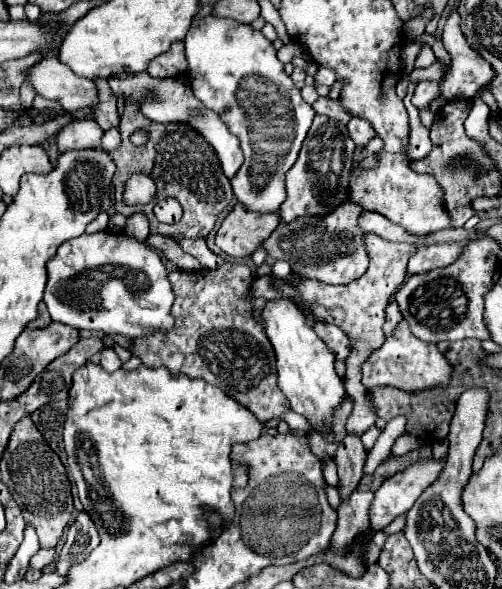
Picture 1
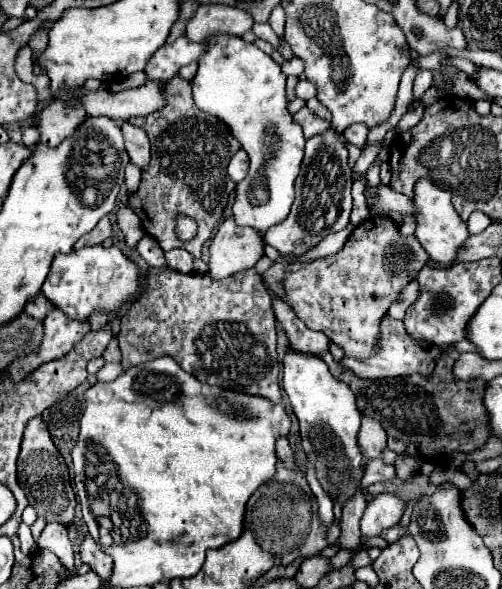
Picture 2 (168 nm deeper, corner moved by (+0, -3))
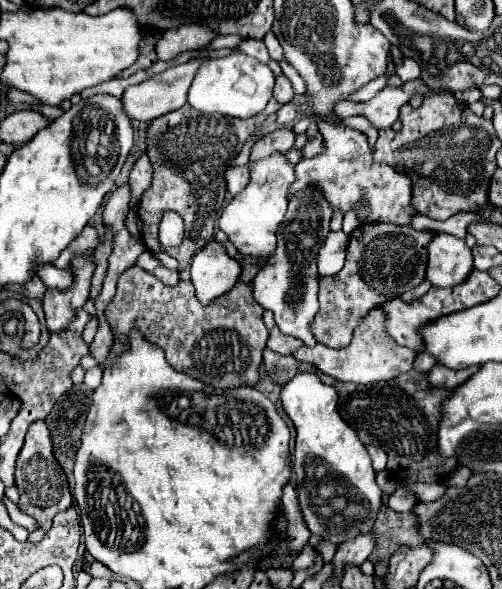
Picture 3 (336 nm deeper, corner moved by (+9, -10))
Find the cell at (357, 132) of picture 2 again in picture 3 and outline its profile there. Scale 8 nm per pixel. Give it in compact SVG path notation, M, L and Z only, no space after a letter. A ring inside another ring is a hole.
M319 124L319 132L323 134L323 152L309 160L303 158L295 166L295 182L291 184L289 200L305 188L319 188L319 192L323 192L325 200L331 204L333 212L345 214L349 210L367 210L367 224L411 224L411 218L417 214L411 204L411 180L391 166L381 168L373 160L373 150L363 132L345 124ZM315 176L323 186L315 186ZM379 182L381 186L377 186Z

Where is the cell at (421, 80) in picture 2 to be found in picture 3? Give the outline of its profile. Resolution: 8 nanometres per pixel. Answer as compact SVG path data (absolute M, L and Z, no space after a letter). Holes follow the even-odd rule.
M403 58L403 62L399 66L393 66L395 72L401 76L403 82L407 80L415 80L419 78L419 64L415 60L409 60L409 58Z

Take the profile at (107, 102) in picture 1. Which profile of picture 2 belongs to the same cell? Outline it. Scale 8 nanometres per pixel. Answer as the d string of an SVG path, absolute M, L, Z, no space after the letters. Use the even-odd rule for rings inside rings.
M124 123L120 129L124 133L124 147L128 149L130 161L140 169L144 169L150 159L150 143L144 129L136 129L130 123Z

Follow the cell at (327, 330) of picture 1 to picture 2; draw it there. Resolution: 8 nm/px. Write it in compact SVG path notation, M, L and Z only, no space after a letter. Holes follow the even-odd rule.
M274 299L272 303L276 319L284 325L284 331L288 335L288 345L292 345L292 349L300 349L304 353L326 353L330 349L330 339L314 329L308 329L294 313L292 309L288 309L288 305L282 299Z

